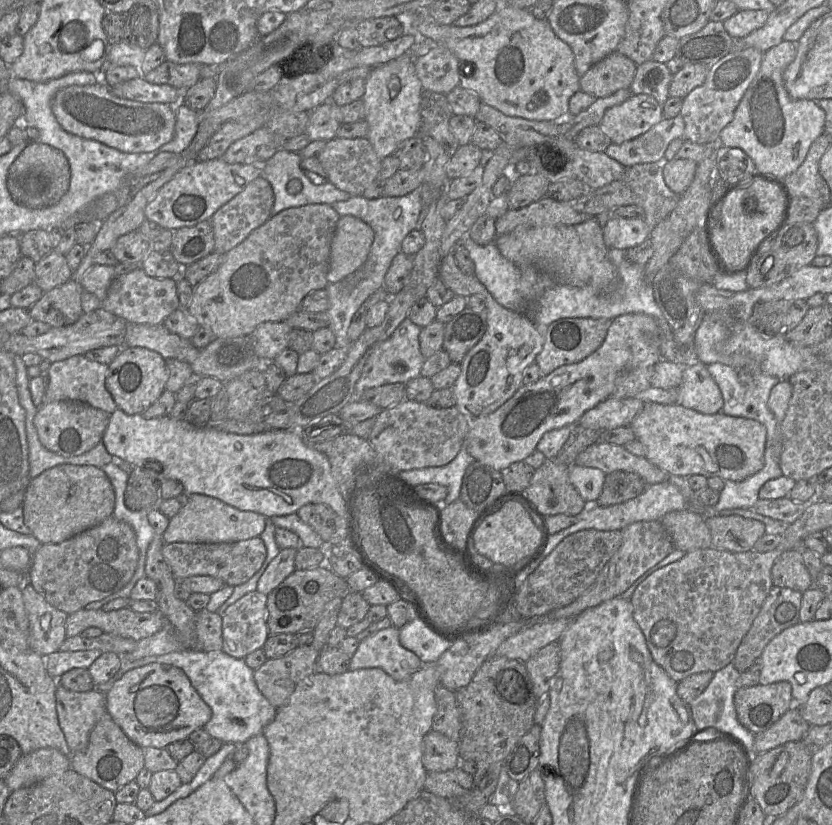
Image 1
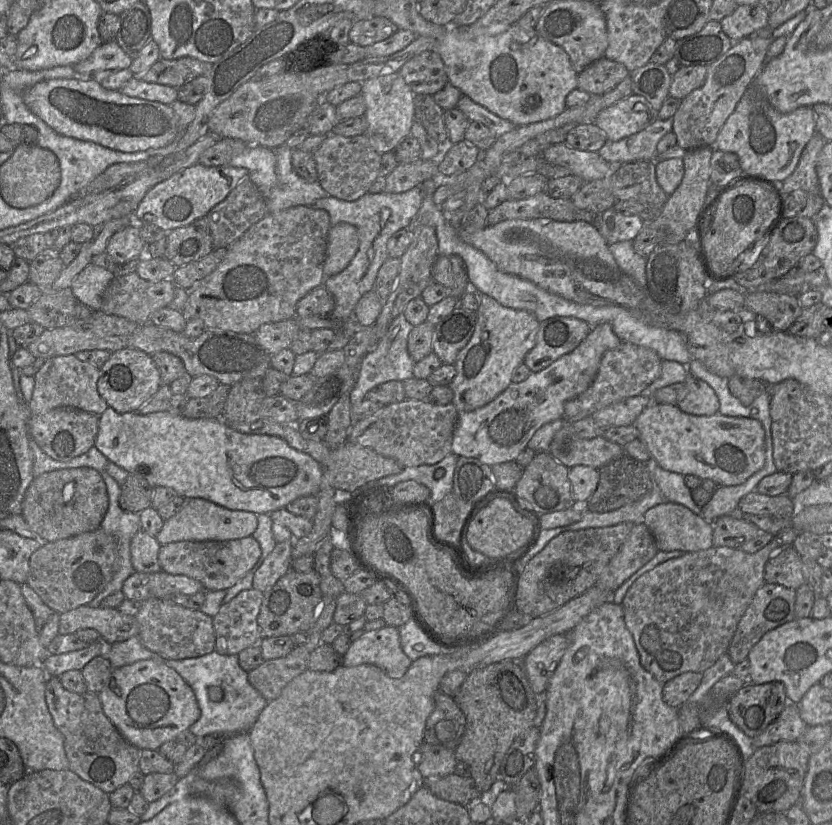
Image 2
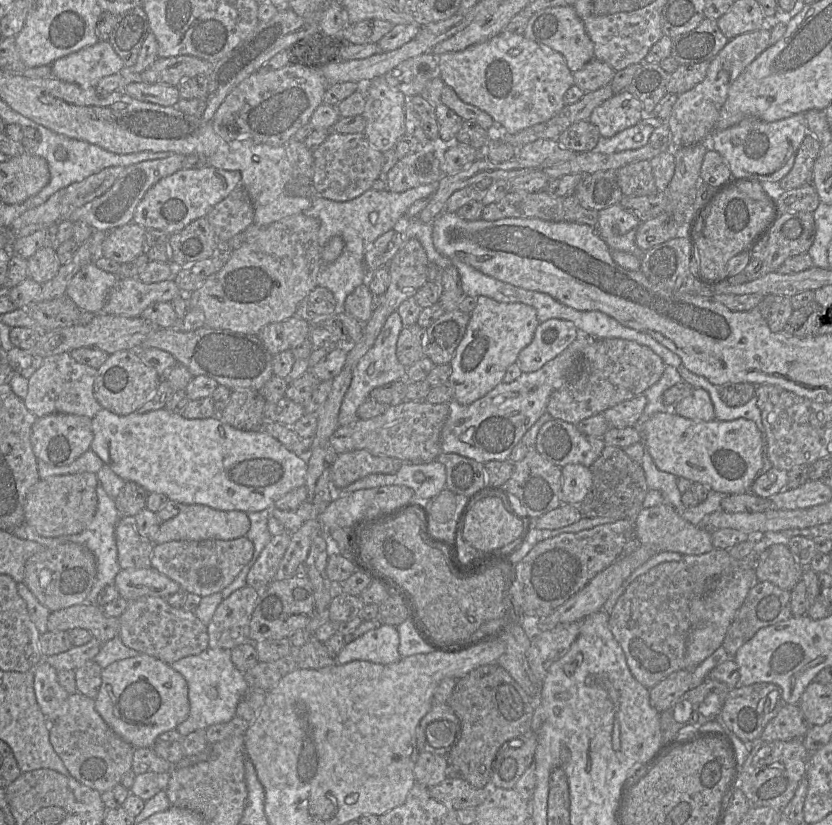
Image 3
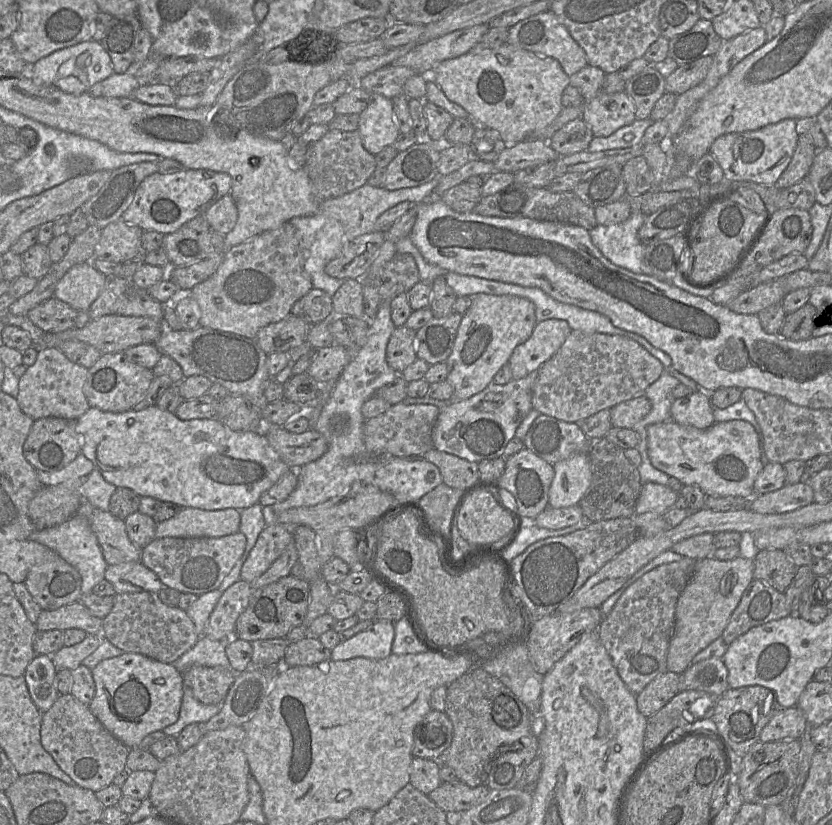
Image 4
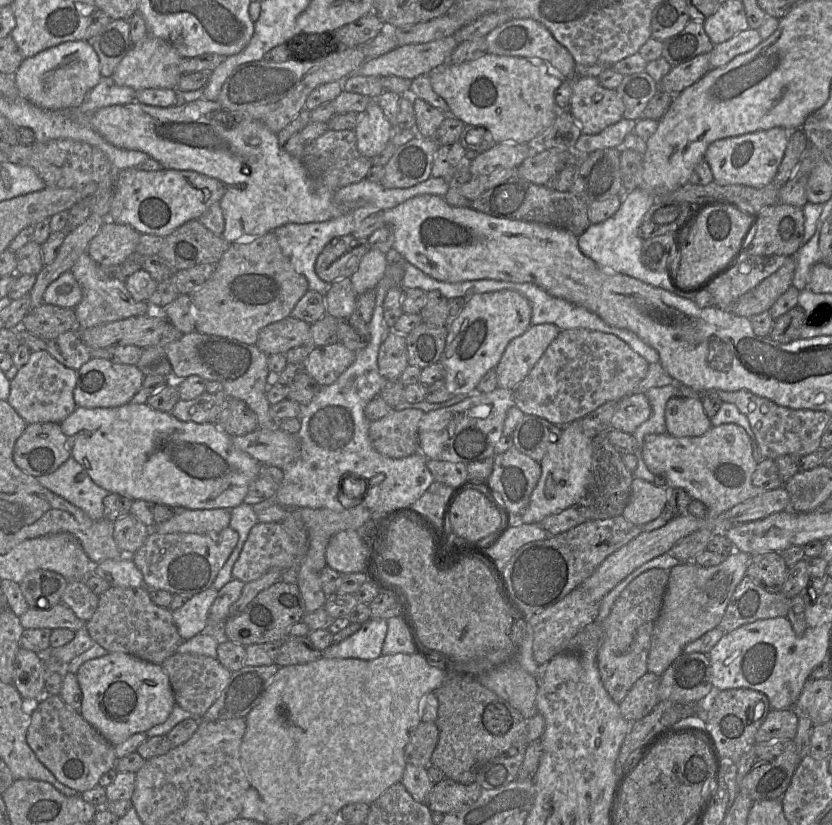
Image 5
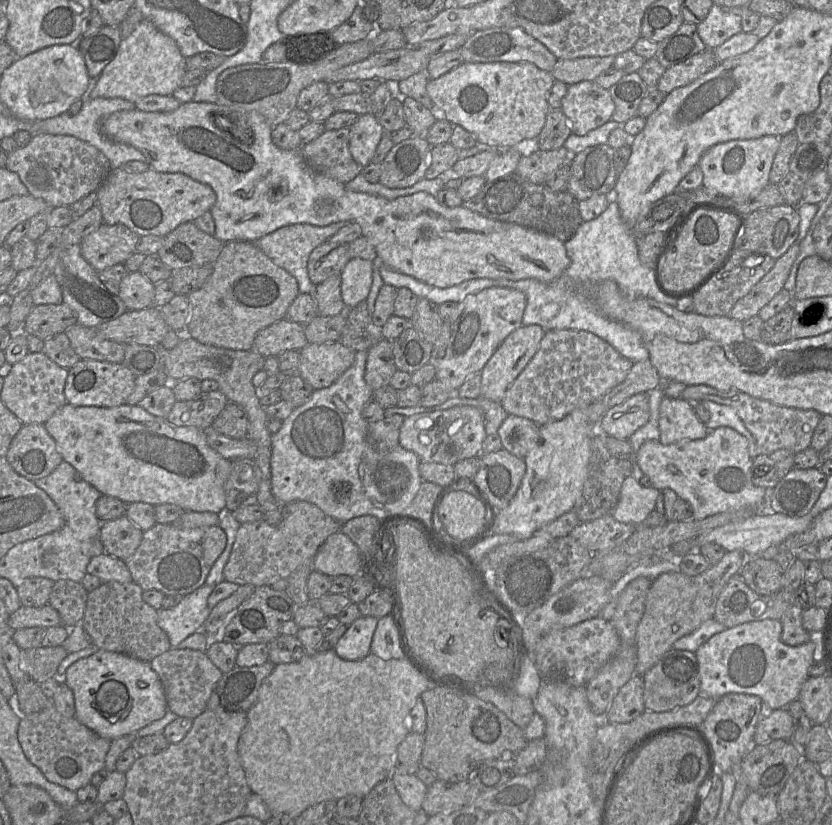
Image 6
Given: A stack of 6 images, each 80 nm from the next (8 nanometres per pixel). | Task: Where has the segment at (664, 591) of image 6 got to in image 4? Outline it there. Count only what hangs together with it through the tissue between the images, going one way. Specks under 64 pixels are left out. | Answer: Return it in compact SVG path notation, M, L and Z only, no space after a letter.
M738 556L724 561L713 558L696 560L693 574L677 600L675 626L667 653L667 671L683 673L700 651L721 637L731 614L752 580L751 559Z

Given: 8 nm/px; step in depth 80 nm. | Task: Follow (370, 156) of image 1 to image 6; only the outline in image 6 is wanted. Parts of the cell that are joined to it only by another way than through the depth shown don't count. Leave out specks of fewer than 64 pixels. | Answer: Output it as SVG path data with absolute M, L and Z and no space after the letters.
M349 128L325 130L319 137L303 144L301 154L312 169L343 184L361 174L363 168L349 150Z

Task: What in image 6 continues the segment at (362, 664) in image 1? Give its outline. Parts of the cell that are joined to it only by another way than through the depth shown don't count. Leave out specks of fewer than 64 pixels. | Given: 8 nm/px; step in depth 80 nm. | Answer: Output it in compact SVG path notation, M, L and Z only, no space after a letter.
M361 616L352 622L333 648L336 655L348 661L361 660L370 654L370 646L378 619Z

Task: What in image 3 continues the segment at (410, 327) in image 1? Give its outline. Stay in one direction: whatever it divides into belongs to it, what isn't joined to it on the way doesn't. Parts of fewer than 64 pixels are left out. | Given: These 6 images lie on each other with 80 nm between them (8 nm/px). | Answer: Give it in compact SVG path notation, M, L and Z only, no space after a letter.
M393 312L387 318L374 345L359 360L353 370L351 383L341 403L338 415L339 427L348 426L359 419L357 410L369 398L370 392L373 389L405 379L407 368L399 362L396 356L397 340L403 328L404 325L400 315L397 312Z

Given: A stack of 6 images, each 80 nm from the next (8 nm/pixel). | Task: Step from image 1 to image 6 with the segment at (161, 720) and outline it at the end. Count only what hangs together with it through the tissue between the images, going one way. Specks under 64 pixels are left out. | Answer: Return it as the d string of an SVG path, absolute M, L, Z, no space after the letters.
M98 650L74 662L59 678L74 694L75 718L110 741L136 732L168 710L162 683L149 662L123 653Z

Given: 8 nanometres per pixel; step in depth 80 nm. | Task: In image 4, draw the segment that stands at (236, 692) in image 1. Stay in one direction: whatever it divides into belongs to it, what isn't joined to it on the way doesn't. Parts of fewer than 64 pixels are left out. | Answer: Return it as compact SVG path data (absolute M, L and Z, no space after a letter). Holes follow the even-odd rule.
M202 635L191 649L171 664L180 673L194 665L231 668L225 652L228 642L212 640ZM185 686L177 721L161 731L166 735L177 737L187 725L205 723L210 720L221 710L222 704L223 702L211 705L203 704L194 697L192 689L189 686Z

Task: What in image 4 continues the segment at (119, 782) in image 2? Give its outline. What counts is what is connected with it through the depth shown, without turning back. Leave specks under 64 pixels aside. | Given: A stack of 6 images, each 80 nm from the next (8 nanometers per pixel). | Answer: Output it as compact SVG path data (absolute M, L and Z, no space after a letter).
M70 693L59 695L52 707L42 714L41 744L75 785L94 792L109 786L119 773L127 770L126 761L131 750L101 724L89 705L80 702Z

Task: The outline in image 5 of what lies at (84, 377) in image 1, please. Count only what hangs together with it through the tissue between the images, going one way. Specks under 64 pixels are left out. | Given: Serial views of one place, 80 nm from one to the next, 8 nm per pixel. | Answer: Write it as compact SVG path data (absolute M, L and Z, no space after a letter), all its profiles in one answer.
M46 350L33 351L28 362L10 380L10 393L6 401L27 424L61 423L77 408L73 395L77 376L76 370L62 365Z

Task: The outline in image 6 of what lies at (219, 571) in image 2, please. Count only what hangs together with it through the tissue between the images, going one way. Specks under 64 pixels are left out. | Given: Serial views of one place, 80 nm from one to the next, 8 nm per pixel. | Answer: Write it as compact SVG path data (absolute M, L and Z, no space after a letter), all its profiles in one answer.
M158 524L143 532L139 547L126 561L133 582L165 595L186 595L206 584L211 567L224 551L227 535L219 526L182 528Z

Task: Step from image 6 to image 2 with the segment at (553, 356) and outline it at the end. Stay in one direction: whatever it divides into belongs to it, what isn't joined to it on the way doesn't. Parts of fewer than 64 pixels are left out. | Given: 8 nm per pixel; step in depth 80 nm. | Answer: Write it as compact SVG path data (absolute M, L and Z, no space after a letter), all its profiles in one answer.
M622 342L617 348L603 355L590 387L578 397L565 403L563 420L566 423L573 423L590 417L613 403L641 395L660 376L662 362L662 359L653 350Z

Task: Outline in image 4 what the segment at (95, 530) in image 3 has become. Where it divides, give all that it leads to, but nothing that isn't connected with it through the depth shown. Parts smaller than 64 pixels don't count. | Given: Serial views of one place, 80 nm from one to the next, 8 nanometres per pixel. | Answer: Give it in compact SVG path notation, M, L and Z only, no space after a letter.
M74 515L68 521L51 528L43 530L36 529L31 533L28 540L43 544L54 552L58 553L69 564L75 567L82 577L82 593L89 594L93 587L101 580L105 579L105 571L108 563L103 557L103 553L97 536L93 532L89 518L83 515Z

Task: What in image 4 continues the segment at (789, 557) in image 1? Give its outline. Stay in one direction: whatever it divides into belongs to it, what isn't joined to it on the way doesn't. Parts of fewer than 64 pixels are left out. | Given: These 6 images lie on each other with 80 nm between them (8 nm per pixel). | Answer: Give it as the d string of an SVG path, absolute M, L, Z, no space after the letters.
M764 549L753 560L753 577L784 593L794 579L797 568L784 550Z

